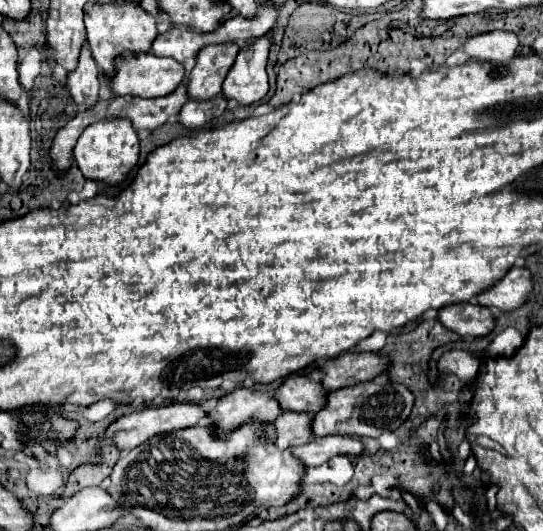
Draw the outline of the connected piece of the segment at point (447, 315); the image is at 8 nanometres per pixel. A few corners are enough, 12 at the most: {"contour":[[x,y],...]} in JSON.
{"contour":[[454,303],[438,321],[458,335],[482,337],[494,329],[490,309]]}

